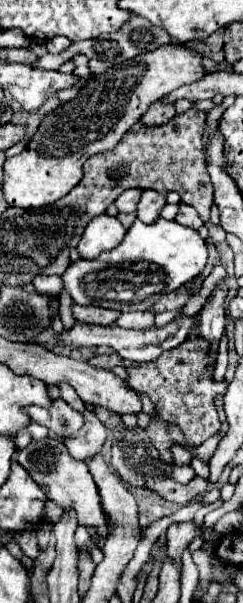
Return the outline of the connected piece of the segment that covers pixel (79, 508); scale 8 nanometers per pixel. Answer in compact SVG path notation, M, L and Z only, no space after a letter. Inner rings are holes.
M44 438L38 442L30 442L26 448L16 452L16 462L26 468L26 472L34 478L34 482L40 484L40 488L46 488L48 500L54 500L66 514L72 510L78 526L88 528L98 544L104 544L112 536L112 526L108 514L102 510L100 492L88 470L88 464L72 458L62 438Z

